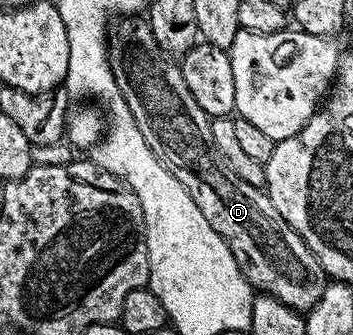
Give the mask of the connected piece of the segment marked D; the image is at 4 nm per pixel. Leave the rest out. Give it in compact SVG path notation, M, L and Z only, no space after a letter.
M122 18L109 29L108 43L106 45L106 57L110 60L110 69L116 78L116 86L128 102L128 110L132 110L132 118L136 118L136 126L140 134L144 134L144 142L156 154L156 158L168 171L188 190L192 202L200 206L200 214L208 218L208 226L224 238L228 250L232 250L232 258L242 271L242 277L250 283L250 287L259 293L276 298L284 302L284 306L293 308L296 312L303 314L310 311L316 302L322 300L322 295L328 283L326 271L322 268L322 263L312 254L312 250L280 218L280 210L272 206L270 197L266 195L262 188L248 186L224 162L224 158L212 144L212 134L210 133L211 117L206 115L204 110L192 98L188 86L184 83L184 74L181 67L171 57L156 46L156 38L152 38L152 30L149 23L142 18Z

